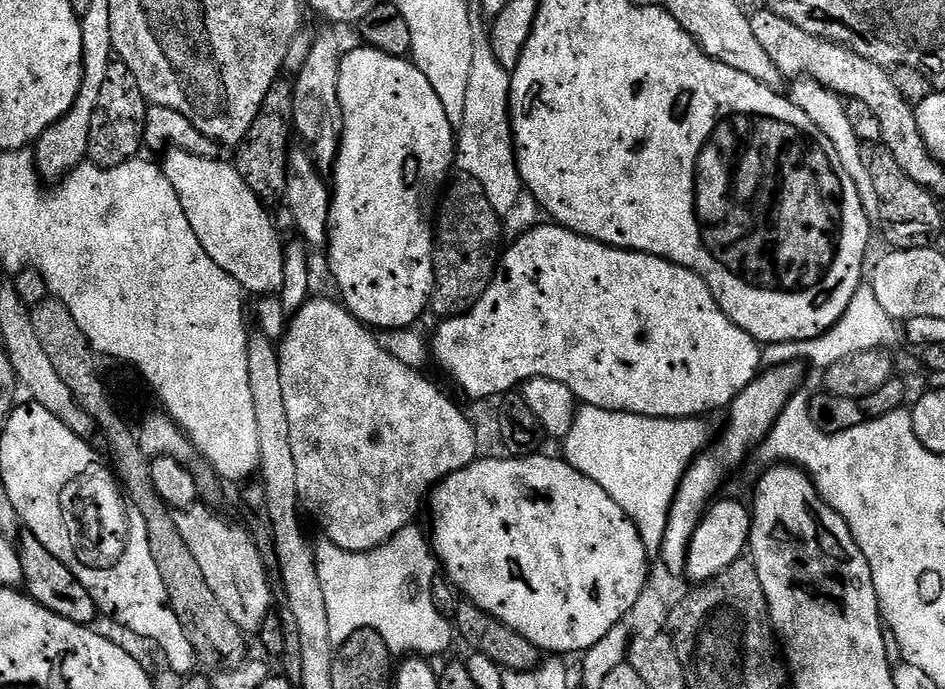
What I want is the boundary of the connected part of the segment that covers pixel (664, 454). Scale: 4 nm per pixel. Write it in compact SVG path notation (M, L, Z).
M586 404L577 407L574 426L562 438L562 459L586 474L586 478L598 482L622 506L639 530L648 553L656 554L668 529L668 515L682 478L693 460L709 447L704 422L700 418L639 416Z

